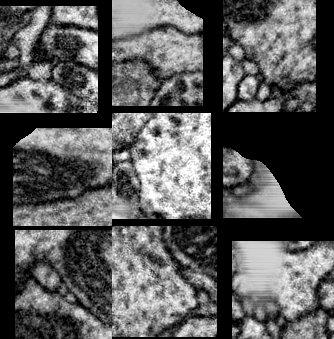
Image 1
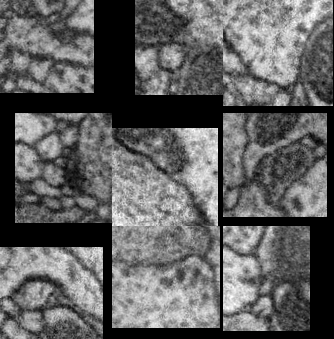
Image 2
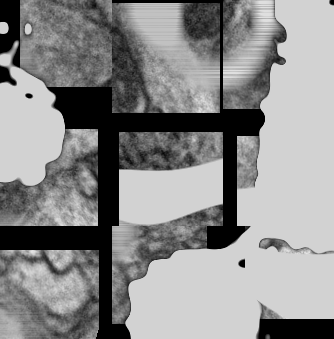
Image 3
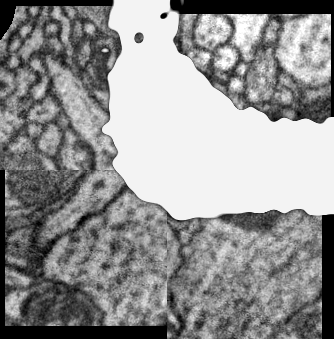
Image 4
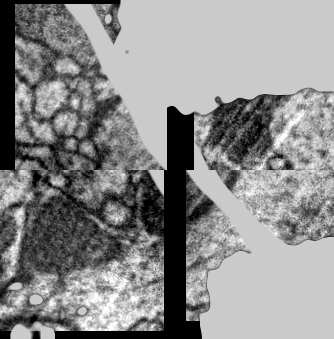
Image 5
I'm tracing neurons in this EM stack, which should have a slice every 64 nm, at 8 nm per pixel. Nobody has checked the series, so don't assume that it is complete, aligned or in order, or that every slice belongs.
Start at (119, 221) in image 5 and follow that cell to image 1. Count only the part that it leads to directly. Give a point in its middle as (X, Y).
(46, 274)

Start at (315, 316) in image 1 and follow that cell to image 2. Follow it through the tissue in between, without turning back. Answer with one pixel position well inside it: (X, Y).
(33, 35)

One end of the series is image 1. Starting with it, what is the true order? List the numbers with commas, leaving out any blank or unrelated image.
1, 3, 2, 4, 5

